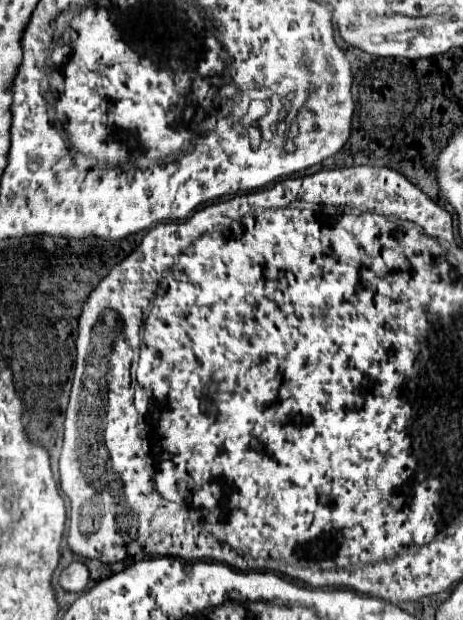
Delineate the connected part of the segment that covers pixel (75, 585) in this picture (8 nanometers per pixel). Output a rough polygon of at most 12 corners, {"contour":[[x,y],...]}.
{"contour":[[72,562],[60,574],[60,586],[68,592],[84,592],[88,570]]}

